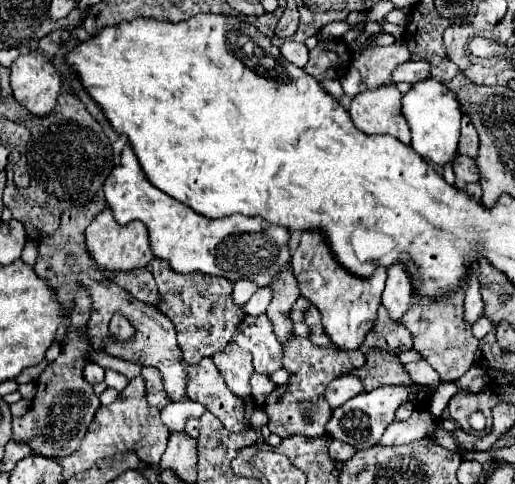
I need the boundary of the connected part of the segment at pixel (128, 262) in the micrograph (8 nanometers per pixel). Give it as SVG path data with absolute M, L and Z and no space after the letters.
M106 208L104 212L100 212L100 216L96 216L96 220L86 228L86 246L88 252L92 254L92 258L96 260L100 270L108 270L108 272L132 272L136 268L144 268L154 256L148 248L148 230L144 228L144 224L140 222L132 222L126 226L116 224L112 212Z

